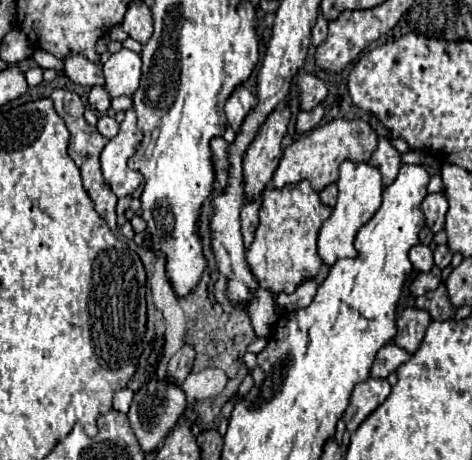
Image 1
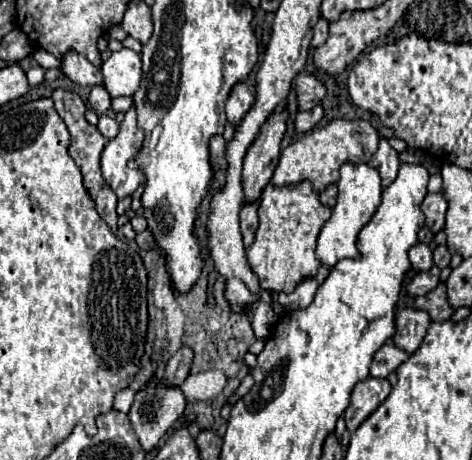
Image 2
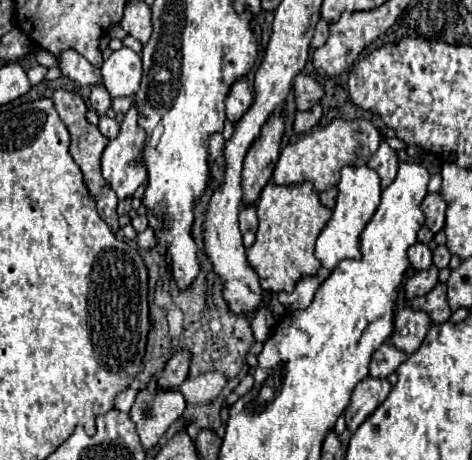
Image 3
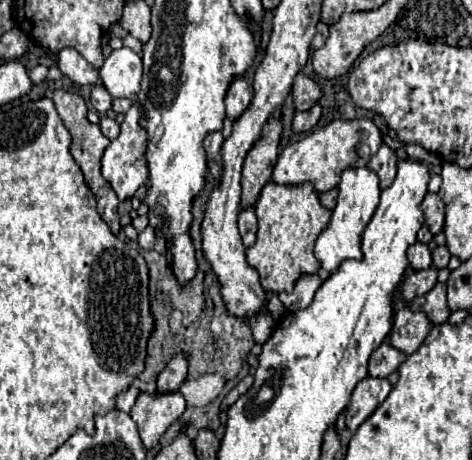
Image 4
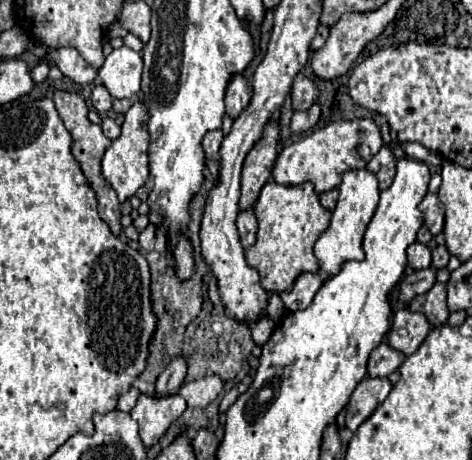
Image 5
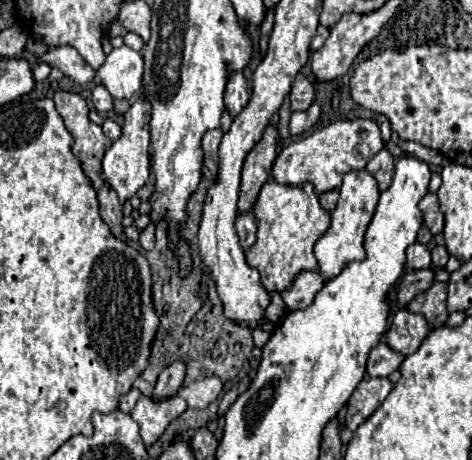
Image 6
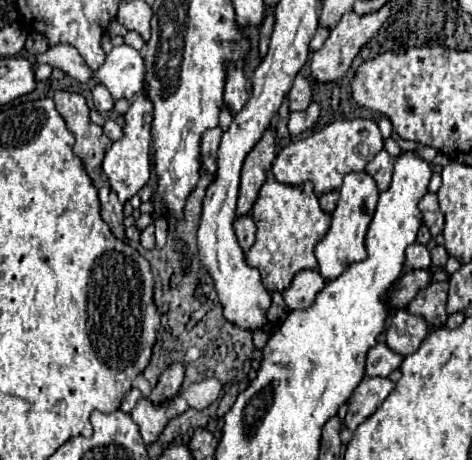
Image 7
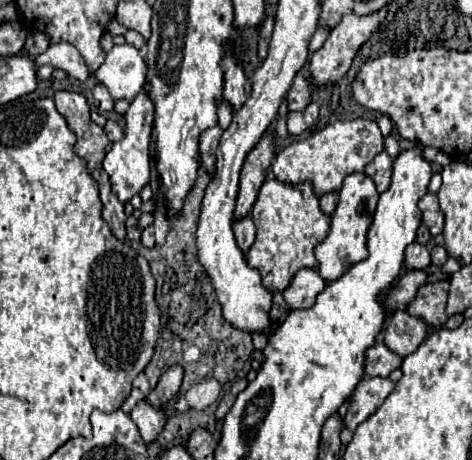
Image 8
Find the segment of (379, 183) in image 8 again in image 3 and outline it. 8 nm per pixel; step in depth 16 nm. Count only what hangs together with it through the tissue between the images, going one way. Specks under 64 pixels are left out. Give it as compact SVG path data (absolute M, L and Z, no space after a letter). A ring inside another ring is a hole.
M382 140L378 152L370 158L368 168L376 170L380 176L380 186L388 188L392 184L392 180L396 178L396 170L398 170L398 156L396 152Z

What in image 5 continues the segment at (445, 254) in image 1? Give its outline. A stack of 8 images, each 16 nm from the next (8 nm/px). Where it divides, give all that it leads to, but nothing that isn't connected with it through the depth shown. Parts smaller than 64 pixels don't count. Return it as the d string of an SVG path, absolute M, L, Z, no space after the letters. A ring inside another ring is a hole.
M436 246L436 248L432 250L432 266L434 266L434 268L446 268L448 258L450 258L450 254L448 254L446 246Z

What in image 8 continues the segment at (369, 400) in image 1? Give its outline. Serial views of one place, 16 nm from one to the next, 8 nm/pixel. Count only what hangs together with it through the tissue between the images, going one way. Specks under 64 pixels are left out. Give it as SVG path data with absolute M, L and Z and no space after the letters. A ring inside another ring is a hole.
M364 376L358 382L358 386L350 398L350 408L344 416L346 428L356 430L356 426L360 422L364 422L368 416L372 416L382 406L382 402L388 398L388 394L394 390L394 386L396 384L390 378Z

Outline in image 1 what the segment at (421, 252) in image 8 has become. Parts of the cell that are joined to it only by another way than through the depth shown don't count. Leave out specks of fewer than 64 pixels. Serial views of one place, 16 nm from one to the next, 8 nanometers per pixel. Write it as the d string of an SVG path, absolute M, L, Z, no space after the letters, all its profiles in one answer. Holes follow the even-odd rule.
M416 244L410 248L410 262L416 272L430 272L434 266L432 250L426 244Z

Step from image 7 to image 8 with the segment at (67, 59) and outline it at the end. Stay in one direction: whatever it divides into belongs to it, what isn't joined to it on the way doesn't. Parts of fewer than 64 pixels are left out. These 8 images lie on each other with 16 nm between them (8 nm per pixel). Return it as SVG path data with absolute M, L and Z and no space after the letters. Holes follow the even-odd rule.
M58 42L58 44L50 44L46 52L42 52L40 56L36 56L36 64L44 66L50 64L54 68L60 68L64 72L68 72L70 76L78 78L78 80L86 80L90 76L88 66L84 64L80 52L76 50L76 46L72 46L70 42Z

